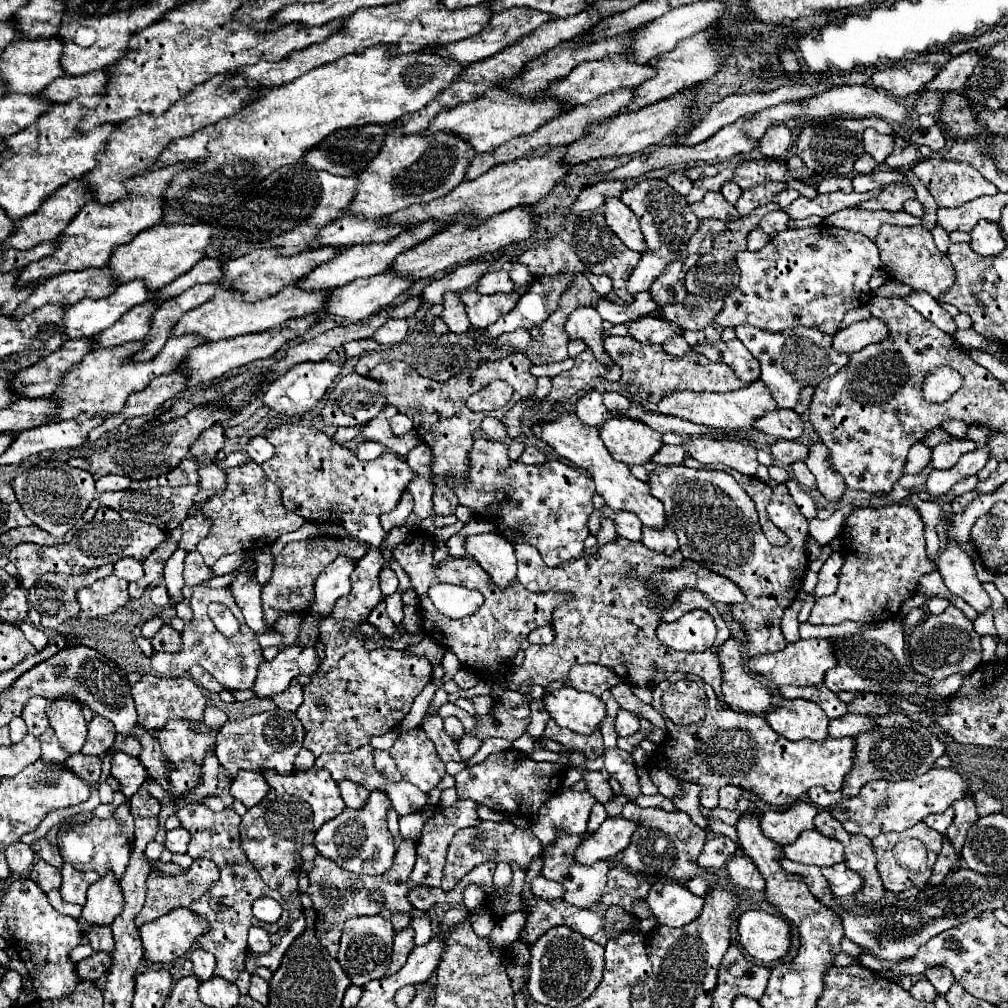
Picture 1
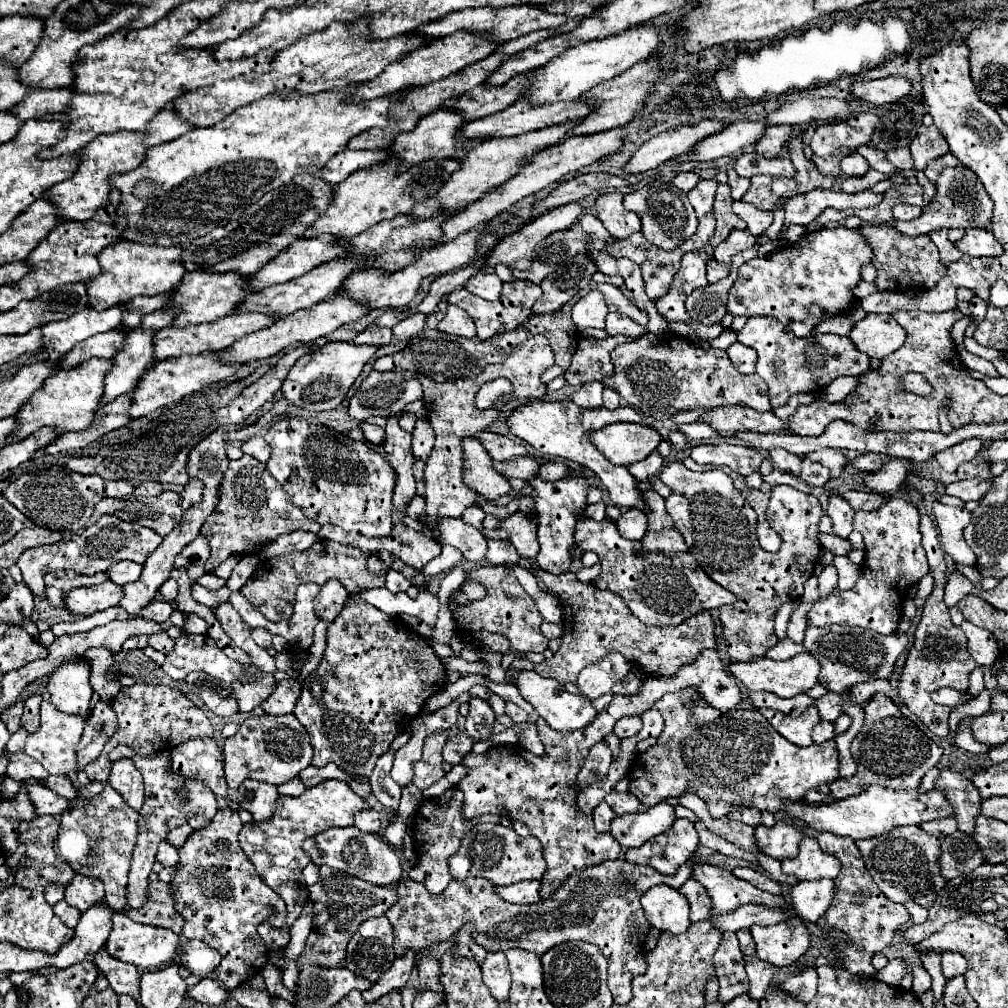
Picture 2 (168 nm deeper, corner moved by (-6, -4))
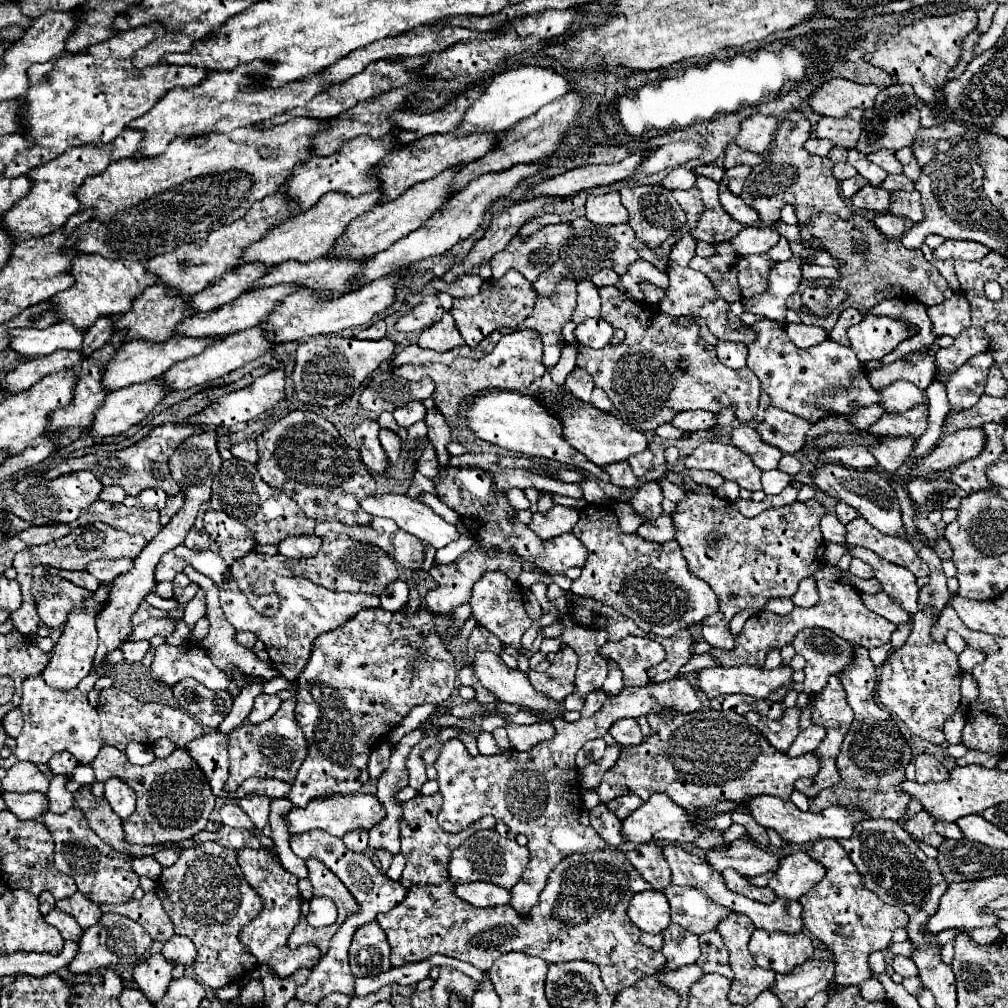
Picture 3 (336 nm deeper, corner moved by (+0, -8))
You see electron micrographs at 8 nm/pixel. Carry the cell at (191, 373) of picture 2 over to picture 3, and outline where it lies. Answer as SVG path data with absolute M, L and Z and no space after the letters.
M160 379L124 387L120 391L108 393L104 405L96 411L96 417L88 429L90 437L120 435L132 425L140 423L168 393L166 385Z

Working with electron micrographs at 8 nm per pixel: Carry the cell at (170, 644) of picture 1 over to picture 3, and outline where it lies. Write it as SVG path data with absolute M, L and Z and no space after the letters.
M126 641L120 649L122 649L122 655L126 661L138 663L138 661L142 661L144 653L150 649L150 643L148 641Z

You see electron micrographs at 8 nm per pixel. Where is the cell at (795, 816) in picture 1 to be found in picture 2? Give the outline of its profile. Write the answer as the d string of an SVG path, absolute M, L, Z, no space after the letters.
M776 821L774 827L758 825L754 833L762 851L780 861L788 857L796 857L798 843L804 839L804 831L786 821Z

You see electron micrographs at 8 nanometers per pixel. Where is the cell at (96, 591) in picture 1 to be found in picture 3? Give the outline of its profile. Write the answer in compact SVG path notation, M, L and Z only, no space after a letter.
M44 575L44 581L32 581L32 595L36 597L40 621L48 627L60 627L72 609L82 607L90 591L62 577Z

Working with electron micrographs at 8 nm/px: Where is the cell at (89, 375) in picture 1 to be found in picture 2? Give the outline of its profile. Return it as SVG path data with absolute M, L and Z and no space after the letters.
M94 357L90 361L84 361L70 369L60 369L50 377L50 381L44 383L40 391L36 391L28 403L18 411L18 433L14 435L14 441L26 439L30 433L42 429L44 425L56 427L58 433L64 431L84 431L90 429L94 423L94 413L98 411L102 403L104 393L104 379L106 373L112 369L112 359L100 359Z

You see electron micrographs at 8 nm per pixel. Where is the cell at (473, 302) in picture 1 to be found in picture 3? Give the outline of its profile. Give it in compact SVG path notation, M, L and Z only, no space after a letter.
M510 269L502 279L484 281L476 297L454 299L450 313L466 345L476 347L486 335L490 335L496 329L516 329L532 313L534 301L536 301L536 291L532 283L526 281L518 271Z

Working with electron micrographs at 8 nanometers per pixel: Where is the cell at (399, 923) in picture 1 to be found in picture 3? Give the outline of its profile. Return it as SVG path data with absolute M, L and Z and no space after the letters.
M602 849L596 853L572 853L552 869L539 900L552 905L552 913L548 911L548 915L544 915L538 905L532 907L528 919L520 917L510 905L480 909L460 901L460 897L452 893L452 881L444 881L442 885L410 887L406 899L392 911L380 913L376 921L388 937L392 947L390 961L396 967L420 963L432 955L446 955L488 971L500 955L522 951L546 963L592 961L598 965L606 989L616 995L666 965L662 951L640 943L642 931L636 929L626 915L632 893L644 889L652 887L640 877L622 851Z

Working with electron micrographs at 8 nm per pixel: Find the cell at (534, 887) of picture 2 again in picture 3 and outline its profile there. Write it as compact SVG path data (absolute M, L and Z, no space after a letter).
M464 883L454 885L452 889L462 901L478 907L492 907L492 905L506 905L510 901L508 889L500 889L492 883Z

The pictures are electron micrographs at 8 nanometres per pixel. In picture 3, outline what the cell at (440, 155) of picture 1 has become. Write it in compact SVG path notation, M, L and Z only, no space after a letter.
M328 193L310 211L290 217L288 221L284 221L282 225L278 225L270 233L266 233L260 241L248 245L248 249L244 249L240 259L244 263L262 263L262 265L268 265L268 267L280 265L282 261L288 261L288 259L298 261L298 263L308 263L308 261L320 259L332 249L334 241L346 231L348 223L354 217L364 215L366 211L374 209L378 199L380 199L380 193L364 193L364 197Z

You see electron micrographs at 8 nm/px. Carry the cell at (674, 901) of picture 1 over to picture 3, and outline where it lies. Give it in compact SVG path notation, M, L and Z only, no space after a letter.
M640 891L628 905L630 921L646 933L662 933L670 925L670 909L664 893Z

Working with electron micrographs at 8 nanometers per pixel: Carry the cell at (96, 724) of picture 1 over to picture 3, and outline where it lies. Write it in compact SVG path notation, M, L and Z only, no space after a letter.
M66 751L56 753L56 757L52 757L52 761L48 761L48 769L54 775L70 775L76 765L78 765L76 759L70 753L66 753Z

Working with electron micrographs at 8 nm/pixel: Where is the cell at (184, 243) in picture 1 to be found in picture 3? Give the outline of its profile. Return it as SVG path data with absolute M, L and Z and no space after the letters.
M76 255L72 259L72 277L76 277L76 283L54 295L50 301L60 309L60 321L72 321L76 329L88 329L98 317L110 317L126 313L128 307L132 307L134 297L138 297L146 287L158 283L158 277L148 273L142 263L130 263L126 259L104 259L100 255Z

